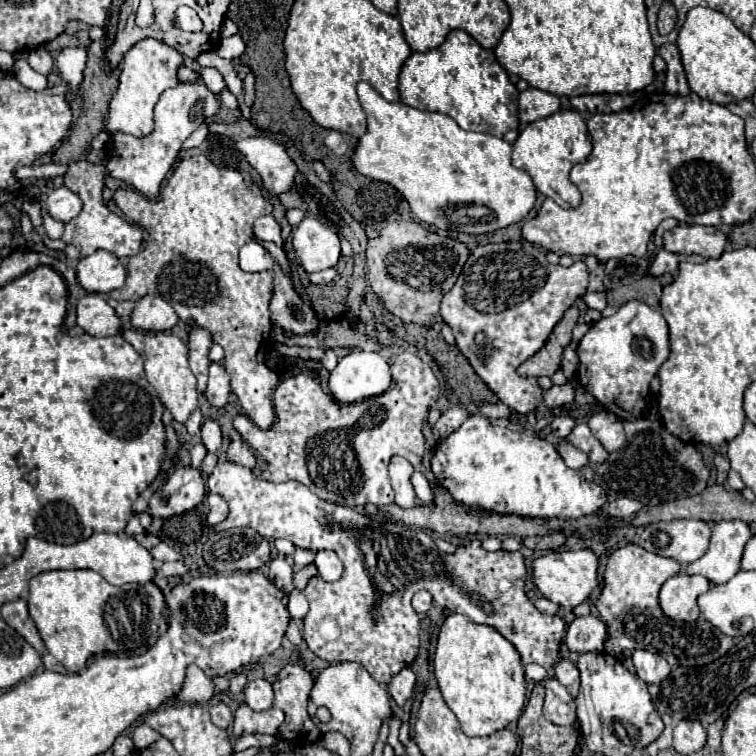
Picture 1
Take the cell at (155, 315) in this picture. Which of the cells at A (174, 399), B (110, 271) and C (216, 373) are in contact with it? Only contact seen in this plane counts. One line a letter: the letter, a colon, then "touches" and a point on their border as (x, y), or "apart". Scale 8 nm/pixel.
A: touches (147, 330)
B: apart
C: apart

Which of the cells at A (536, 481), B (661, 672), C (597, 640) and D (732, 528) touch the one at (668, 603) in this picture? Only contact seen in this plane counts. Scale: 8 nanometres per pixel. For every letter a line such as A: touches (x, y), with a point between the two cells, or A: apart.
A: apart
B: apart
C: apart
D: touches (699, 575)

